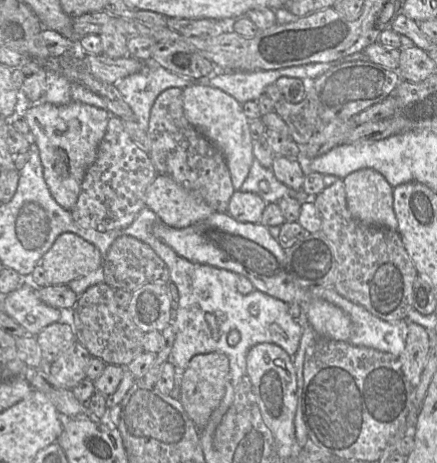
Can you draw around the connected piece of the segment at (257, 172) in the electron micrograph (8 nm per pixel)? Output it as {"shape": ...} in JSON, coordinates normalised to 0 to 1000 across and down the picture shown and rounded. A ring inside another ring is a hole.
{"shape":[[[581,341],[570,376],[556,393],[554,415],[579,415],[590,419],[611,441],[632,438],[650,425],[675,428],[689,438],[714,434],[691,408],[675,413],[645,393],[627,378],[620,363],[602,361],[588,343]]]}

